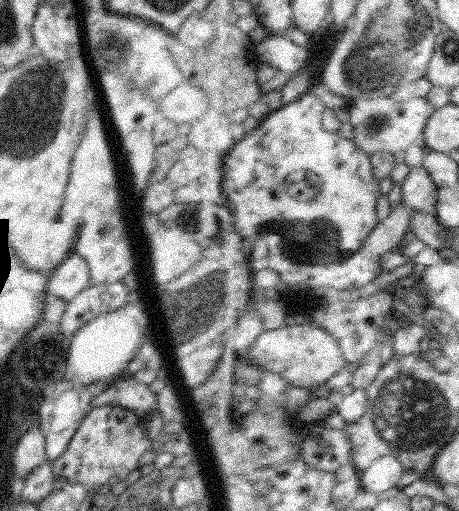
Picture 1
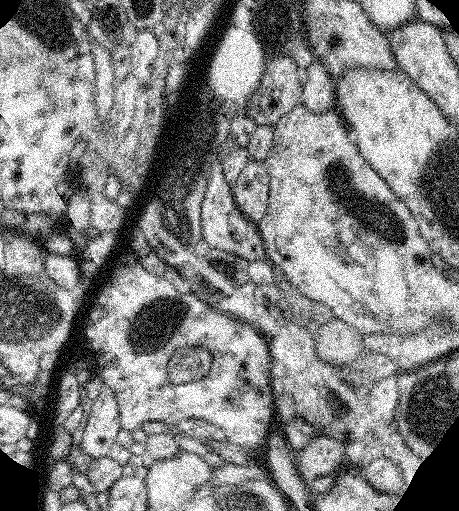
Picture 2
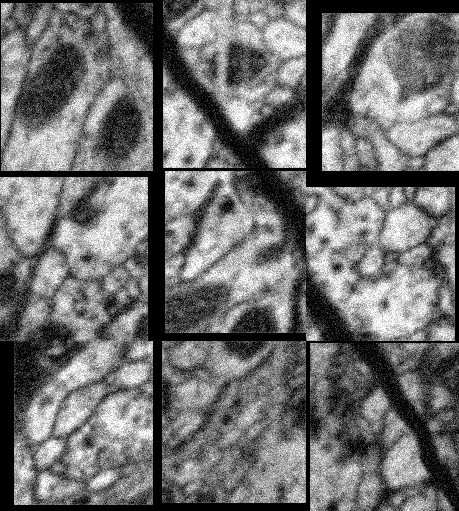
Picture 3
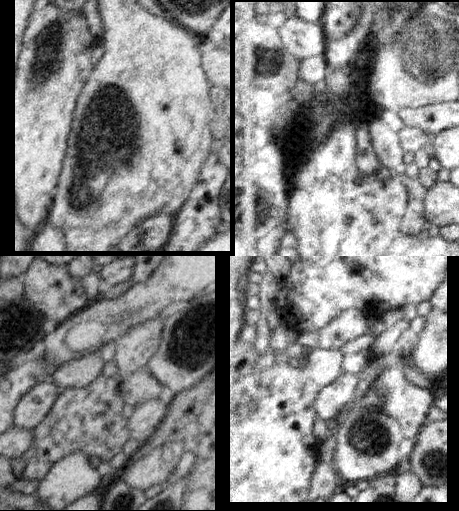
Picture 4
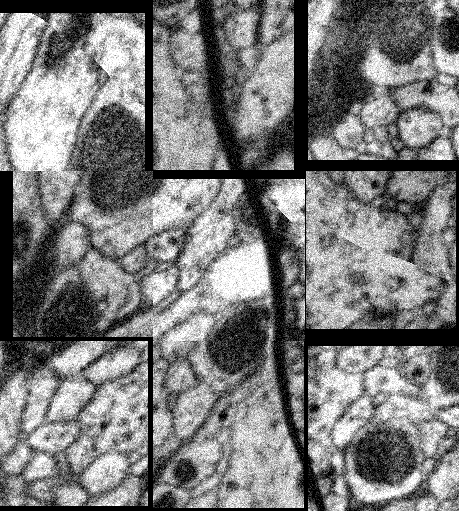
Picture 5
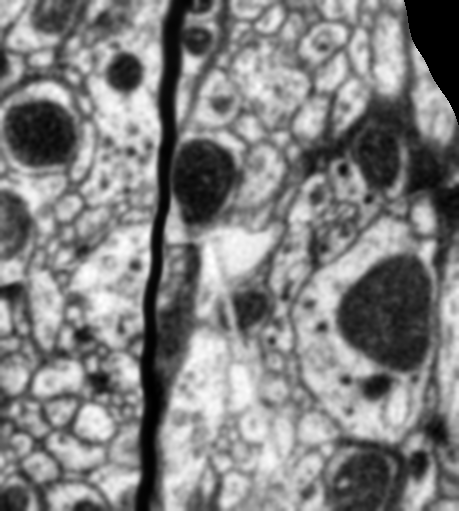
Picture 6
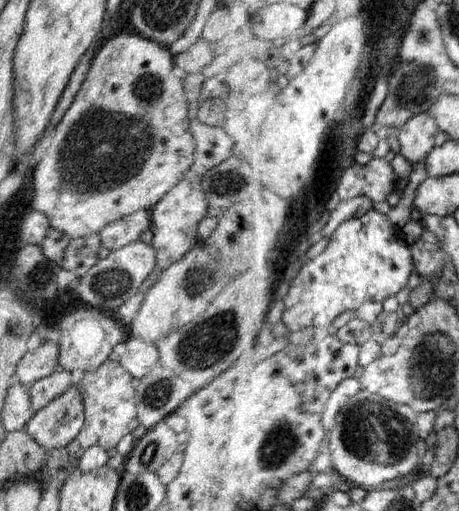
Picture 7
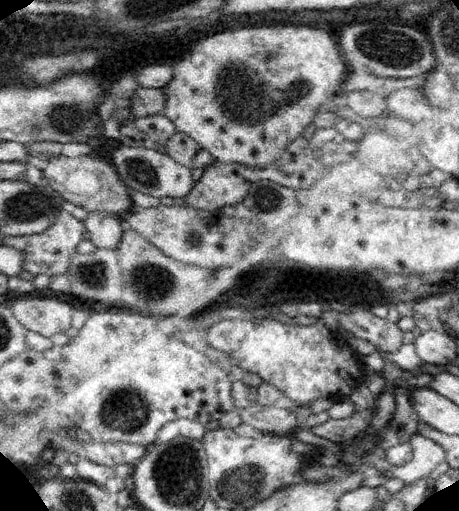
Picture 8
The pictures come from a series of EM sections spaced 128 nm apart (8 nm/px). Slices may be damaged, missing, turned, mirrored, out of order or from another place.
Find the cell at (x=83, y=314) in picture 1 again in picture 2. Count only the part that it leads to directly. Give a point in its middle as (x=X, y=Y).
(x=279, y=92)

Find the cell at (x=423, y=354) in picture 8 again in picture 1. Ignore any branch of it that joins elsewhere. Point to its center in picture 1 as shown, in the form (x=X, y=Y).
(x=453, y=128)

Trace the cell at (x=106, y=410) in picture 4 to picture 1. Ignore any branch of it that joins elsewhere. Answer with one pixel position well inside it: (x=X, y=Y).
(x=109, y=445)

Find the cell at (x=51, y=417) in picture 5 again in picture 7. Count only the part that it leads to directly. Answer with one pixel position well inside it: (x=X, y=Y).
(x=41, y=393)

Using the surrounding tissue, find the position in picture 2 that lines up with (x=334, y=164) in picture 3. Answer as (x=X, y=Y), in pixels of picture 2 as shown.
(x=201, y=404)

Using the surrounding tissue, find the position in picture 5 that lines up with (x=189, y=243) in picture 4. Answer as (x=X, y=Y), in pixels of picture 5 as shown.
(x=207, y=260)

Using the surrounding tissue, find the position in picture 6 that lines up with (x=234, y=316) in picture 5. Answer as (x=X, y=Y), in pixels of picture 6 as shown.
(x=219, y=203)

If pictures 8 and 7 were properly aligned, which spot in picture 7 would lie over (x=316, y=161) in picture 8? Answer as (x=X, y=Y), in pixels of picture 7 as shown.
(x=214, y=119)

